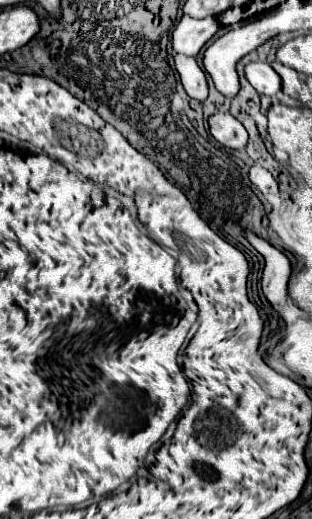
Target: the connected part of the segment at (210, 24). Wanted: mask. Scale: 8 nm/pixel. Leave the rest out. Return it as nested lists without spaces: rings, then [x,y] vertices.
[[[183,16],[171,32],[171,48],[175,54],[197,56],[203,44],[219,30],[217,18],[187,18]]]

